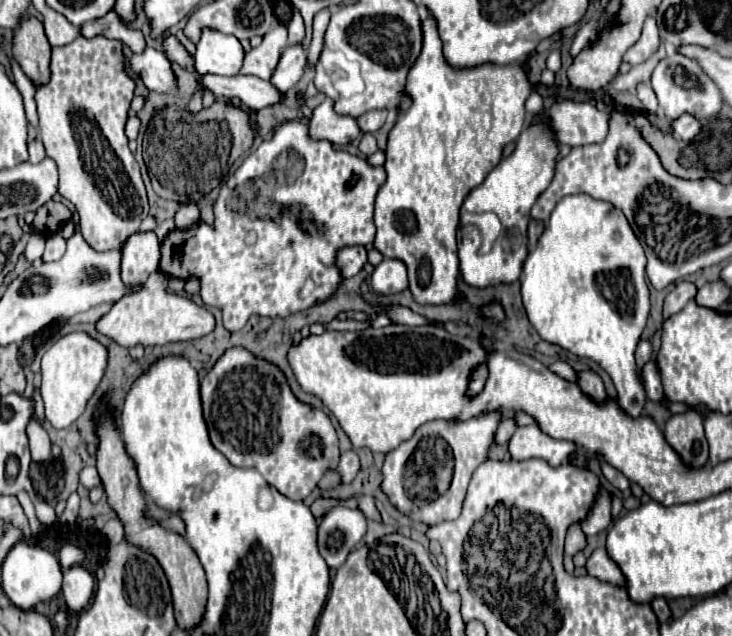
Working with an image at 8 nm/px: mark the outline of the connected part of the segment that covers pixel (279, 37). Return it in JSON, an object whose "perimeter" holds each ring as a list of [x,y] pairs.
{"perimeter":[[[275,28],[275,30],[267,32],[263,36],[263,42],[257,48],[253,48],[251,52],[247,52],[241,74],[255,74],[263,80],[269,80],[279,62],[281,50],[285,46],[287,46],[287,30],[285,28]]]}

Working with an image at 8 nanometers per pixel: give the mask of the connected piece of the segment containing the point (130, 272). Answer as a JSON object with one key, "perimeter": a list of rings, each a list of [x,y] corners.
{"perimeter":[[[135,232],[123,246],[121,278],[127,286],[143,284],[145,278],[159,268],[161,242],[155,232]]]}

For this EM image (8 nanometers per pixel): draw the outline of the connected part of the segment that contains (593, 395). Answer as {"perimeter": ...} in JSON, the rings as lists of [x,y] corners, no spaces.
{"perimeter":[[[579,372],[579,388],[583,390],[583,394],[587,398],[591,398],[593,402],[601,404],[605,400],[605,388],[601,378],[595,372]]]}

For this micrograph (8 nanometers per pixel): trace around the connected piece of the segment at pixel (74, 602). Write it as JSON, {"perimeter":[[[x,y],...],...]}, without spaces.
{"perimeter":[[[73,566],[67,570],[67,578],[63,578],[63,596],[69,614],[81,612],[91,602],[93,588],[95,580],[85,568]]]}

